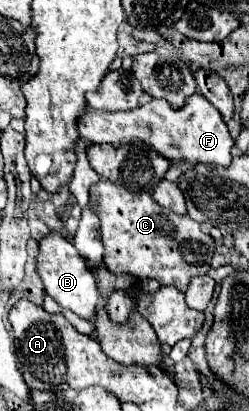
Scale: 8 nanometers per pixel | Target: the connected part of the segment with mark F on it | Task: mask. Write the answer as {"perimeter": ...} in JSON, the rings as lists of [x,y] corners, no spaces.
{"perimeter":[[[193,94],[185,100],[183,108],[173,108],[167,100],[151,100],[129,112],[95,112],[87,108],[79,116],[79,134],[93,144],[131,144],[133,140],[143,140],[149,148],[159,152],[171,162],[191,162],[191,164],[213,164],[229,166],[233,138],[223,122],[223,116],[215,112],[213,104],[207,104],[201,94]]]}

